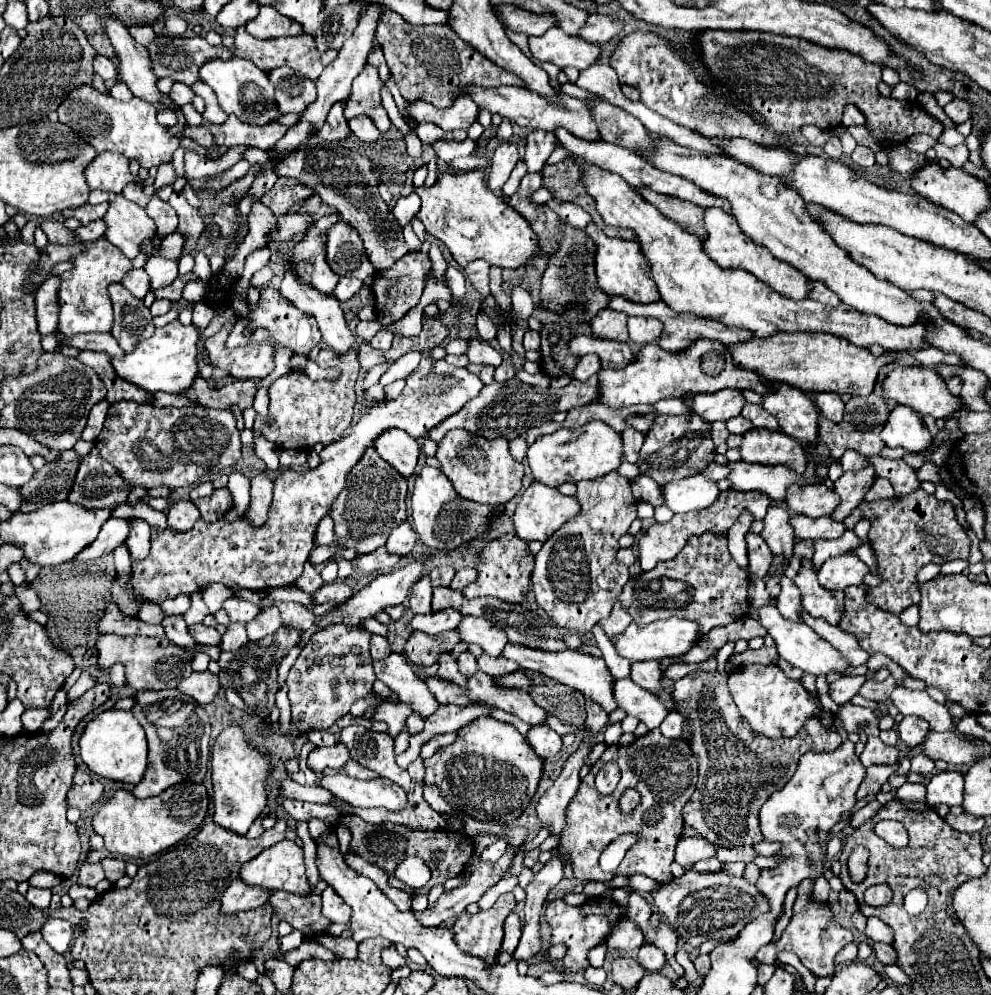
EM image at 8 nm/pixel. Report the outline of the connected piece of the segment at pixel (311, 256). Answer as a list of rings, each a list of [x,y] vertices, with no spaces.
[[[324,216],[320,218],[310,232],[306,232],[304,240],[300,240],[292,248],[292,258],[302,282],[318,288],[320,292],[332,294],[340,276],[332,272],[326,262],[326,232],[340,220],[340,216]]]

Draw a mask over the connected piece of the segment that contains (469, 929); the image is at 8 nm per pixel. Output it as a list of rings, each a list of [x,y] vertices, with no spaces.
[[[502,894],[490,910],[482,910],[480,914],[462,914],[458,916],[454,924],[454,940],[472,956],[482,956],[484,960],[490,960],[490,964],[496,960],[496,952],[500,948],[504,930],[504,918],[514,910],[516,900],[514,894]]]

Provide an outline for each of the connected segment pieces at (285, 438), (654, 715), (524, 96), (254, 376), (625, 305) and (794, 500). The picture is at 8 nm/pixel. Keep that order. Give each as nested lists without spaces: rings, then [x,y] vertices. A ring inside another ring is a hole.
[[[352,348],[344,354],[338,354],[334,350],[320,350],[320,354],[316,356],[316,364],[320,368],[336,366],[342,370],[342,374],[336,382],[328,382],[328,380],[312,382],[304,372],[288,372],[282,378],[278,378],[270,388],[270,416],[274,418],[274,422],[268,424],[266,418],[258,416],[254,428],[260,430],[266,436],[266,440],[274,442],[278,448],[304,450],[304,448],[314,448],[318,442],[328,445],[338,440],[352,422],[352,408],[356,404],[354,384],[360,372],[356,350]],[[280,418],[282,418],[280,422],[282,432],[278,432]]]
[[[630,678],[614,682],[614,698],[618,706],[628,712],[628,716],[640,718],[648,730],[658,728],[670,712],[670,708],[656,694],[638,688],[638,684],[634,684]]]
[[[498,86],[498,88],[470,88],[466,92],[468,96],[474,96],[478,108],[488,108],[492,114],[500,114],[502,118],[508,118],[510,122],[518,126],[526,126],[530,130],[546,130],[554,132],[556,128],[566,128],[570,134],[582,138],[582,140],[600,140],[598,126],[592,118],[590,108],[586,102],[566,96],[564,92],[558,92],[558,104],[550,104],[546,98],[542,98],[536,92],[530,92],[528,88],[516,88],[516,86]]]
[[[234,314],[228,318],[220,332],[206,340],[208,356],[212,364],[228,372],[232,378],[240,380],[262,380],[264,374],[274,370],[274,348],[272,342],[248,342],[246,346],[228,350],[226,340],[234,328],[234,324],[242,320],[242,316]]]
[[[620,296],[618,298],[612,298],[610,300],[610,308],[618,310],[618,312],[626,312],[626,314],[634,314],[634,316],[654,316],[658,318],[662,324],[664,324],[664,338],[658,340],[658,344],[670,352],[678,352],[682,348],[688,348],[698,336],[706,336],[710,340],[720,340],[724,342],[726,346],[730,344],[742,344],[746,340],[752,340],[754,334],[750,330],[744,330],[744,328],[734,328],[734,326],[726,326],[726,324],[718,324],[714,320],[702,320],[694,314],[678,314],[674,312],[672,308],[668,308],[666,304],[660,302],[654,302],[654,304],[634,304],[634,302],[628,302],[628,300],[622,300]]]
[[[812,484],[812,486],[790,486],[786,496],[786,508],[794,514],[804,514],[810,518],[828,516],[834,512],[834,508],[840,504],[840,496],[826,488],[824,484]]]

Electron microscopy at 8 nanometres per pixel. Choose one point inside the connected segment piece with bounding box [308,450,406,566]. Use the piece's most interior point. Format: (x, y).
(373, 501)

